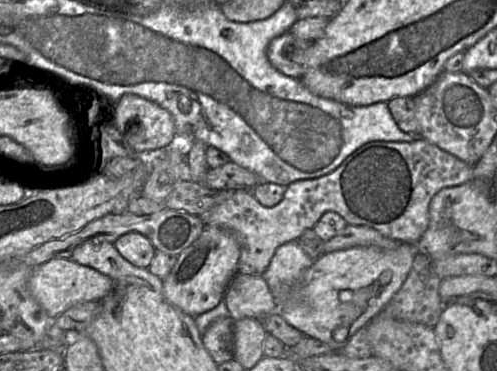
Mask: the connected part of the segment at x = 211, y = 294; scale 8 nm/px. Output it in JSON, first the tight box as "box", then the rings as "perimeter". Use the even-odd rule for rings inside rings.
{"box":[163,225,240,317],"perimeter":[[[205,225],[200,236],[177,256],[174,267],[163,280],[163,295],[165,299],[193,317],[213,309],[224,299],[228,285],[238,273],[239,257],[240,245],[232,231],[215,225]]]}

